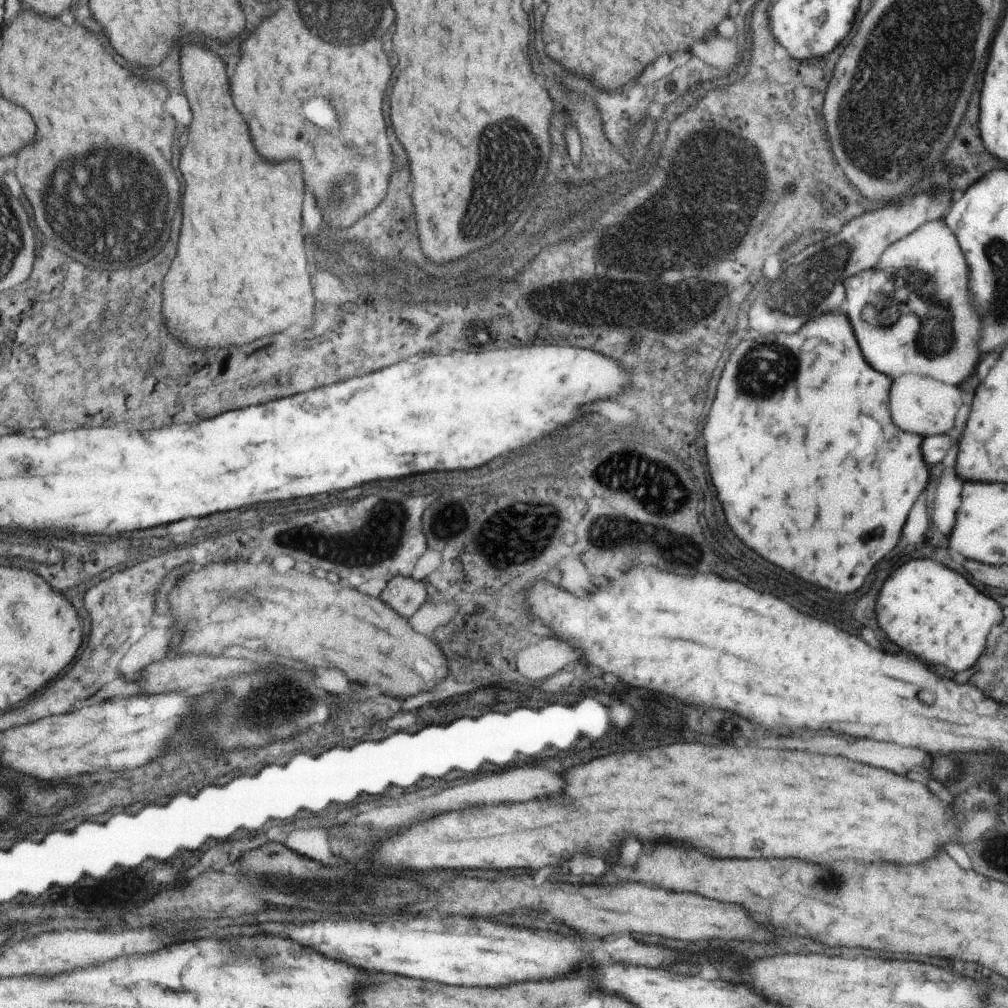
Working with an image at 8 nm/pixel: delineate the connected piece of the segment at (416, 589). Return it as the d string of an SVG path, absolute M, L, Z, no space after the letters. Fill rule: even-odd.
M398 575L387 582L380 598L386 606L392 606L392 610L396 610L398 614L410 618L428 598L428 585L428 581L417 581L411 577Z

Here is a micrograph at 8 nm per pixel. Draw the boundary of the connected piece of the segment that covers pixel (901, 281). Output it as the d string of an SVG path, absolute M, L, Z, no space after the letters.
M943 219L919 226L914 233L890 246L874 269L855 275L856 278L848 282L848 306L844 306L844 312L852 318L852 326L856 326L856 334L860 334L860 346L864 346L864 354L868 354L868 362L872 362L876 370L888 374L890 378L902 374L924 374L954 386L964 386L964 382L980 370L982 324L970 302L967 258L957 236Z

